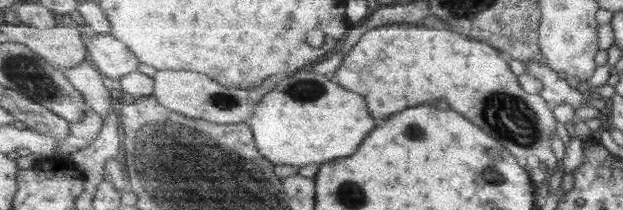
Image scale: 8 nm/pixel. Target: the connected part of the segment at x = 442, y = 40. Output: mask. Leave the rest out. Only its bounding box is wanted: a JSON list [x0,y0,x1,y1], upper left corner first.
[335,24,557,172]

